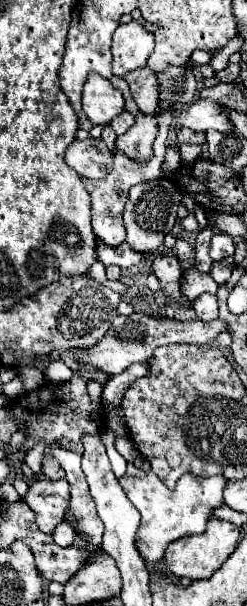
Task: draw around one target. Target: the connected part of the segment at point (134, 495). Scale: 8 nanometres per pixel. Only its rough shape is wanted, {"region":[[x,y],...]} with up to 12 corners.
{"region":[[128,463],[120,477],[142,515],[136,547],[164,549],[204,533],[228,479],[184,473],[168,489]]}

